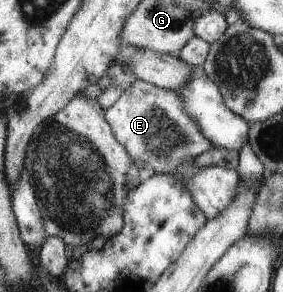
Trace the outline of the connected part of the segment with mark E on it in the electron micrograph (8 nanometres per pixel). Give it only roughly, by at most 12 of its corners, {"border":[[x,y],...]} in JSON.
{"border":[[136,80],[106,119],[143,180],[214,143],[176,90]]}

